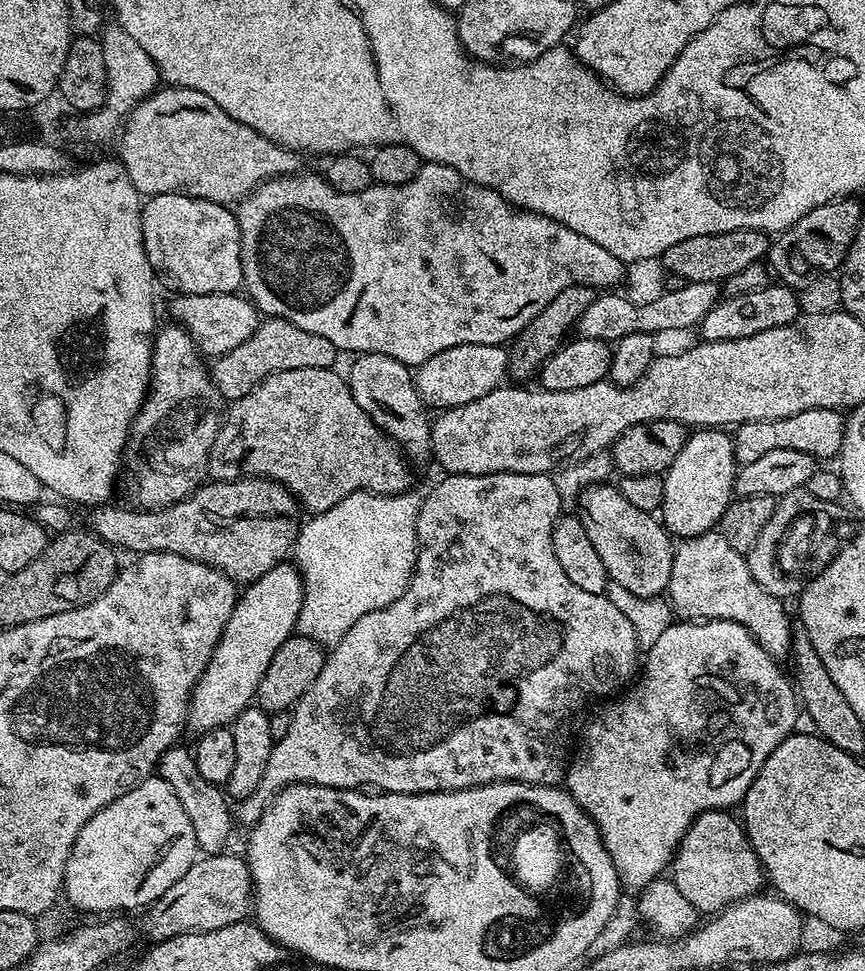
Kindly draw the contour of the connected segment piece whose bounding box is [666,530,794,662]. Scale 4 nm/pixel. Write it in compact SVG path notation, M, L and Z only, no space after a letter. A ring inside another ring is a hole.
M719 530L689 536L675 545L666 596L673 605L685 604L690 611L697 612L701 621L738 622L777 662L791 653L794 624L788 621L785 601L754 582L745 553L734 550Z

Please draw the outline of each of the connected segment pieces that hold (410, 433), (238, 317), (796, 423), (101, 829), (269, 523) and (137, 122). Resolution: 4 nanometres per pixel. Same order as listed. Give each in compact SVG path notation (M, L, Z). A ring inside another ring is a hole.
M361 352L355 357L352 369L346 372L348 388L354 394L354 402L366 410L366 414L391 438L399 444L400 451L413 465L424 464L432 456L432 420L430 409L418 394L413 369L408 365L398 362L398 358L390 358L386 354L374 354L373 352Z
M176 294L171 298L173 300L168 304L168 312L172 316L169 317L186 330L196 351L208 358L226 354L234 350L234 346L242 346L242 342L254 334L258 323L258 309L244 294Z
M819 408L802 410L802 414L794 414L790 418L741 424L732 436L737 465L755 462L772 450L800 450L802 454L815 456L817 461L828 462L831 456L832 459L839 457L844 437L844 421L845 417L837 409Z
M153 774L122 798L114 798L82 826L66 862L62 892L84 912L128 914L131 908L144 910L190 870L192 852L196 851L194 826L190 826L182 802L159 775Z
M205 482L196 491L191 492L184 500L174 502L165 508L155 510L135 510L131 512L128 508L118 508L114 502L107 504L97 504L91 509L88 516L87 527L107 544L112 545L117 550L132 552L131 554L143 554L146 552L165 552L166 554L178 554L182 558L196 560L208 568L217 568L222 575L228 576L233 584L237 586L247 586L262 578L270 569L285 563L289 559L296 543L298 531L298 520L295 520L298 513L298 501L283 484L275 482L265 483L264 496L268 499L268 504L260 504L256 496L248 500L232 516L232 521L224 524L224 516L220 513L220 488L216 482Z
M157 88L152 95L147 96L139 106L128 113L119 136L118 159L124 165L130 182L145 197L177 192L183 196L232 206L266 181L301 171L301 153L293 152L291 148L282 148L270 142L270 138L258 134L258 130L242 126L242 122L230 118L230 114L226 114L226 110L218 106L218 102L213 102L211 98L206 98L206 94L198 94L198 90L189 88Z

